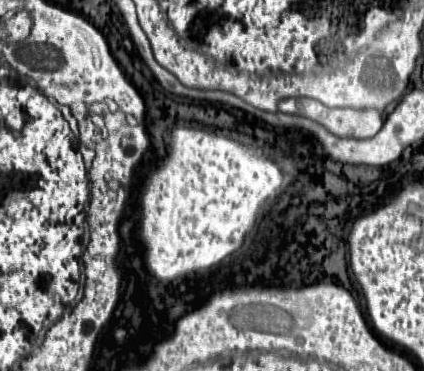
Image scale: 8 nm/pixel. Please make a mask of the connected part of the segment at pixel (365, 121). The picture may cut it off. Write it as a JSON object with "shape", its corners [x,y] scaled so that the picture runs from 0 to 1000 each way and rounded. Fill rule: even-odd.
{"shape":[[[693,261],[656,278],[656,294],[679,310],[703,310],[736,321],[769,342],[792,369],[830,369],[830,375],[873,375],[901,342],[901,310],[882,294],[840,299],[840,294],[774,294],[755,272]]]}

